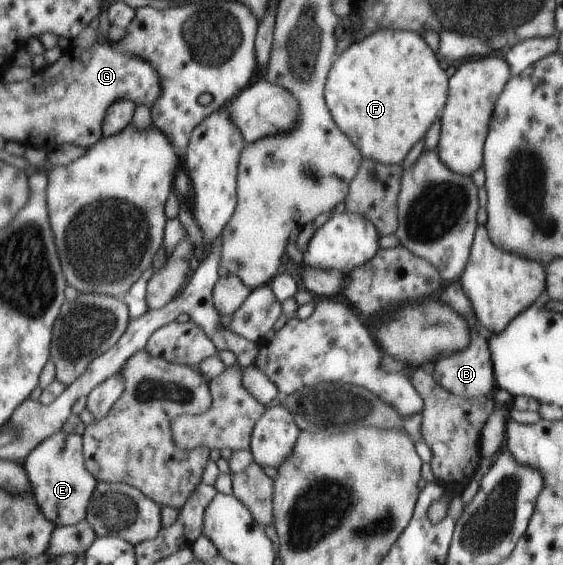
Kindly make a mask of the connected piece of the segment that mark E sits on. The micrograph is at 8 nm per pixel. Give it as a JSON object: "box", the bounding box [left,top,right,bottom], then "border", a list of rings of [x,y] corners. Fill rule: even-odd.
{"box":[22,431,95,526],"border":[[[57,431],[36,446],[22,463],[26,470],[28,479],[32,484],[32,492],[36,504],[48,521],[55,526],[74,525],[86,518],[86,510],[95,490],[95,477],[87,470],[84,463],[84,452],[82,451],[82,435]]]}

